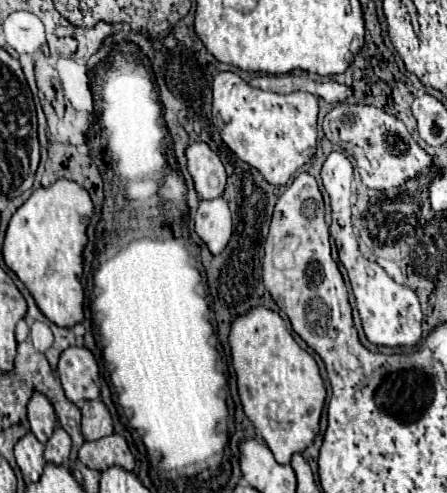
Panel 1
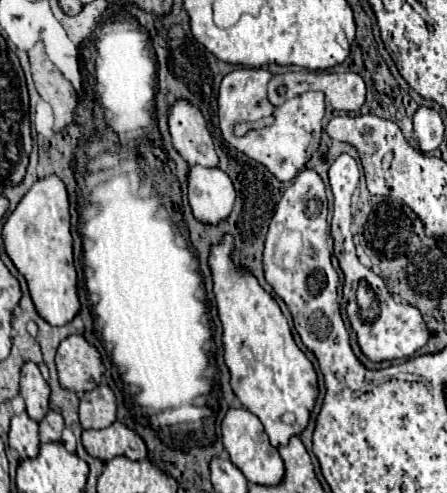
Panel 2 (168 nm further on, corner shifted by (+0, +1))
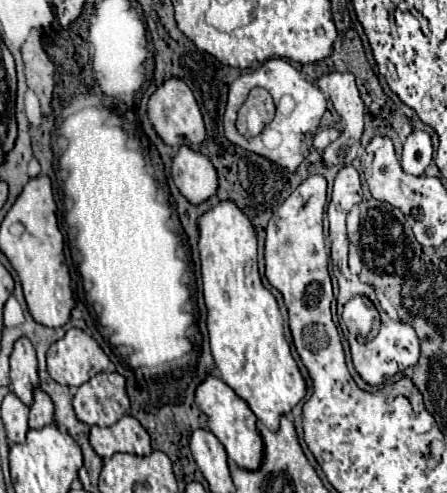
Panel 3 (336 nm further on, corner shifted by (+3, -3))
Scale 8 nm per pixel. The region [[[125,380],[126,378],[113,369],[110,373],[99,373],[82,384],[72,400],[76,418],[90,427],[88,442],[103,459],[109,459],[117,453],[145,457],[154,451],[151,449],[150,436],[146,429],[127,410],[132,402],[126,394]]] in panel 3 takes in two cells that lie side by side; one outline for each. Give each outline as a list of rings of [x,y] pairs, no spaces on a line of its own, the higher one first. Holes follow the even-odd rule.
[[[111,369],[110,373],[99,373],[89,382],[82,384],[72,400],[76,418],[89,427],[107,428],[107,426],[112,426],[118,422],[124,415],[129,414],[130,410],[127,408],[129,405],[132,406],[132,402],[126,394],[125,380],[126,378]]]
[[[129,413],[107,428],[90,427],[88,442],[103,459],[109,459],[117,453],[145,457],[154,451],[145,430]]]

